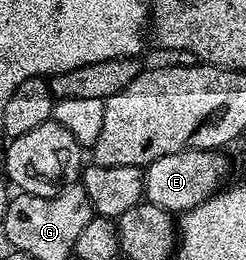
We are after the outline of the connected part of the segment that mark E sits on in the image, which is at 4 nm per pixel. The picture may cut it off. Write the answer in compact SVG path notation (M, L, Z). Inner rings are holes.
M192 146L185 152L165 154L165 158L157 158L152 164L146 165L143 173L143 195L146 203L161 206L161 210L172 214L182 214L201 206L201 202L220 191L224 183L222 180L227 176L224 153L200 148Z

